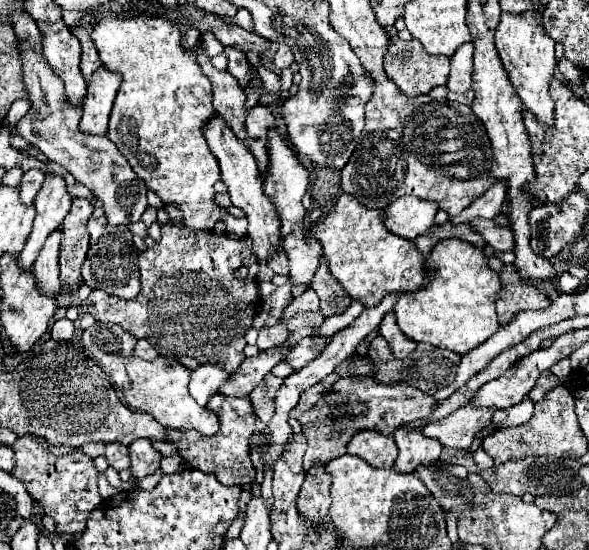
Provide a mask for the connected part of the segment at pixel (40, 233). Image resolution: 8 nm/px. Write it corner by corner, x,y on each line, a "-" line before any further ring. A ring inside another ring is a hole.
56,174
46,176
42,190
38,192
36,202
34,202
34,208
36,208
34,226
26,240
22,256
18,260
18,268
22,272
32,272
40,248
44,246
46,238
62,226
62,220
70,210
70,202
72,198
66,192
64,178

